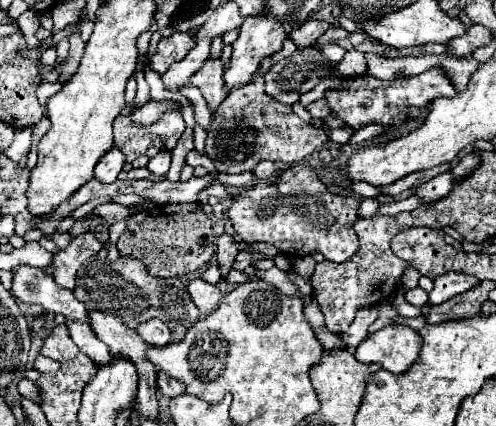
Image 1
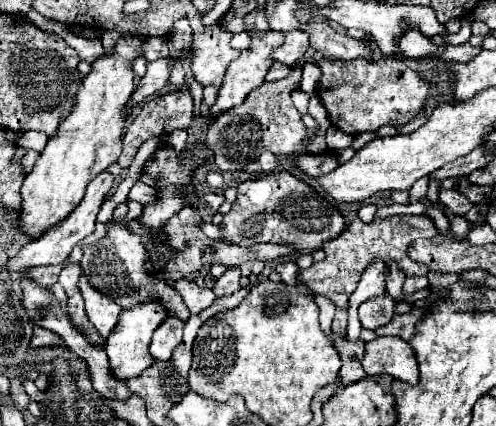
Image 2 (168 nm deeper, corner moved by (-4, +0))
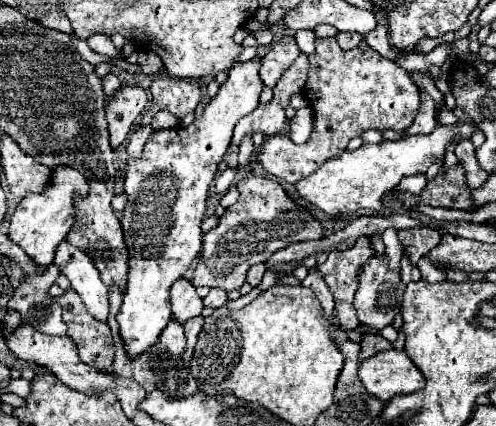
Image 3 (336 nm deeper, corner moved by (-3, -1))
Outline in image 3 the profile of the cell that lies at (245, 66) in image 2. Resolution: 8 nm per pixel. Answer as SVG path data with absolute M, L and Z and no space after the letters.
M260 60L234 64L228 80L208 102L202 116L190 126L154 130L136 158L128 158L124 194L128 202L122 210L122 232L128 248L128 282L122 308L116 314L126 352L136 358L158 342L170 322L170 286L182 278L202 248L202 218L210 182L226 154L236 122L258 108L262 80L258 78Z

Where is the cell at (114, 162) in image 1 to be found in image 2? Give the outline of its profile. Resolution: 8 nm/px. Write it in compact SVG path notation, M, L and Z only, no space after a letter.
M101 171L99 177L91 179L89 185L87 185L87 193L85 193L85 199L83 203L79 203L79 207L55 229L49 229L47 233L43 233L39 239L23 245L19 249L19 253L11 259L7 259L7 271L9 273L15 273L15 271L25 271L29 267L35 267L35 265L59 265L63 263L63 259L71 253L71 249L81 241L85 239L87 235L91 235L95 231L95 219L97 219L97 213L99 213L99 207L107 195L107 191L113 187L113 173L111 171Z

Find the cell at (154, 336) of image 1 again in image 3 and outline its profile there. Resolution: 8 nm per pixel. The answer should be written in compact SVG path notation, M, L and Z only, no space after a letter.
M170 322L160 338L162 346L166 346L172 354L182 356L186 352L186 336L184 336L184 328L178 322Z

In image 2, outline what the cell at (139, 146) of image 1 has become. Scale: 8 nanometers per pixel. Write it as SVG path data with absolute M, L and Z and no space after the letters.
M179 89L175 93L165 93L165 95L157 95L151 101L145 101L137 113L137 117L133 119L133 123L127 127L125 137L123 137L123 153L117 159L117 163L127 169L133 163L135 153L139 151L139 147L153 139L153 137L167 137L169 133L177 131L177 129L187 129L191 125L193 119L193 99L191 93L187 89Z

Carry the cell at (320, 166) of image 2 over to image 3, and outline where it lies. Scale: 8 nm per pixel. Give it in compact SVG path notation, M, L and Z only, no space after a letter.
M316 38L316 50L308 56L310 60L310 70L308 70L308 80L304 84L304 96L308 98L308 106L314 112L314 128L310 134L310 140L306 144L294 144L288 136L270 136L264 140L260 150L256 152L256 162L272 176L276 176L282 182L298 182L298 178L304 178L306 174L312 174L326 158L332 158L332 154L340 154L348 142L354 136L360 136L362 132L374 128L374 130L396 130L404 132L406 128L412 126L416 112L420 108L420 88L412 82L406 70L400 66L394 66L392 60L382 58L376 50L372 50L366 42L362 42L358 48L352 48L344 52L334 38Z

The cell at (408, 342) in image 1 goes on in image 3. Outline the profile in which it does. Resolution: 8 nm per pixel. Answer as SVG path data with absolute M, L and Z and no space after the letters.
M386 350L362 362L358 378L364 388L384 404L394 396L406 396L424 388L422 372L412 364L406 352L396 350Z

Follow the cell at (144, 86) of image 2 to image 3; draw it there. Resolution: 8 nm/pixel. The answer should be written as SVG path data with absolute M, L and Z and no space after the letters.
M122 86L116 96L106 106L106 120L110 130L110 146L118 150L126 140L128 132L132 130L136 118L146 108L146 92L144 90L130 90L130 86Z

